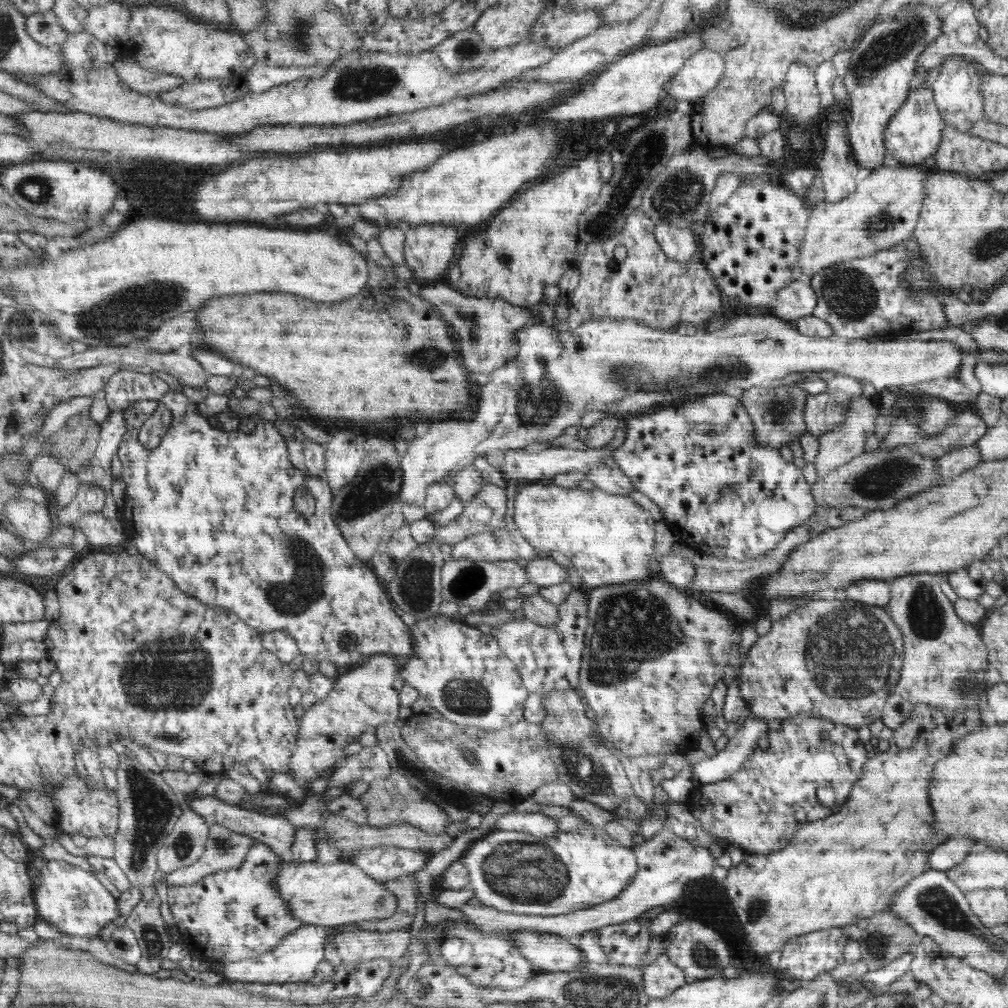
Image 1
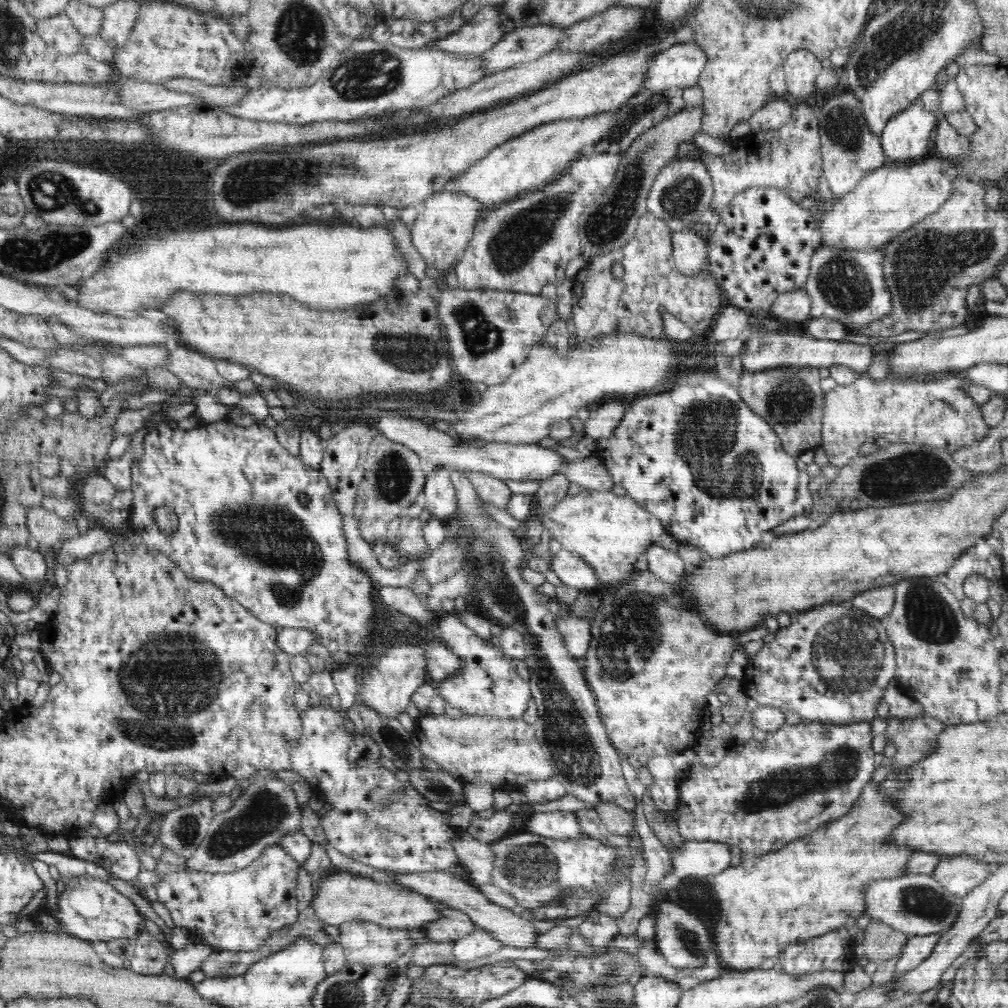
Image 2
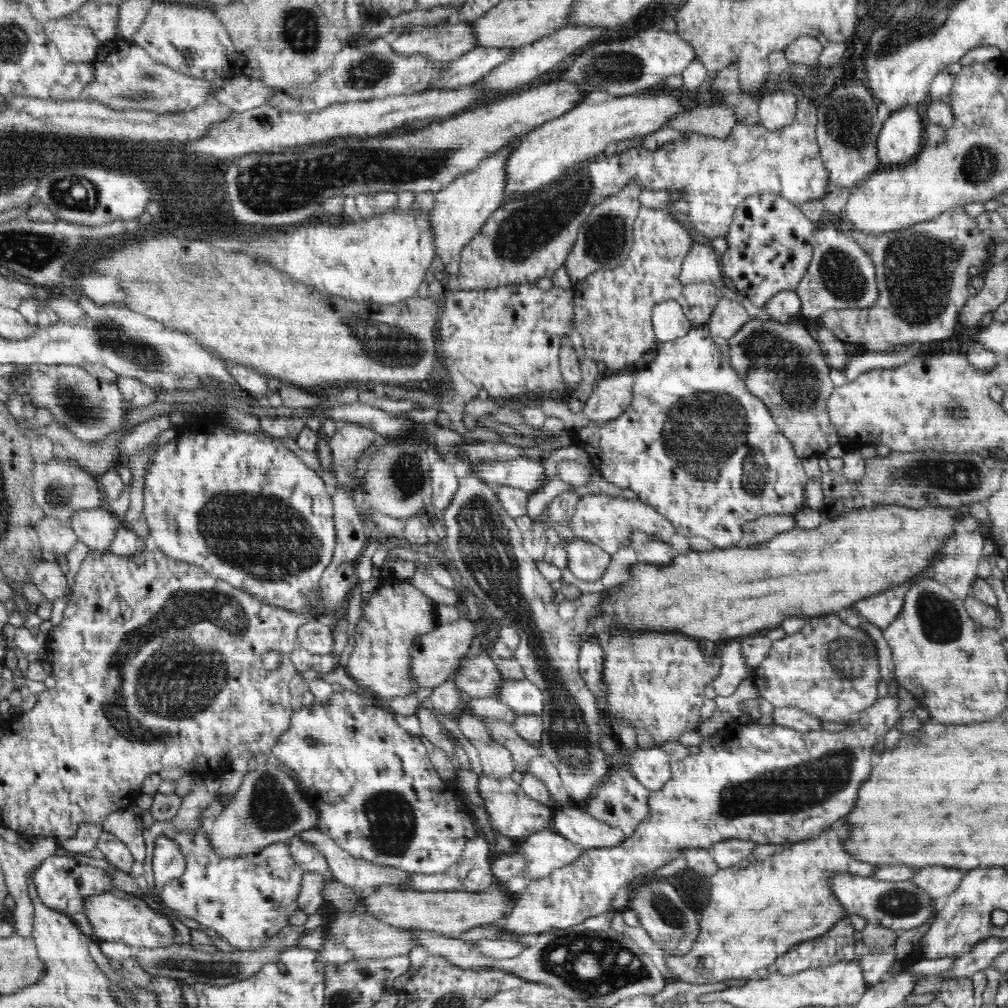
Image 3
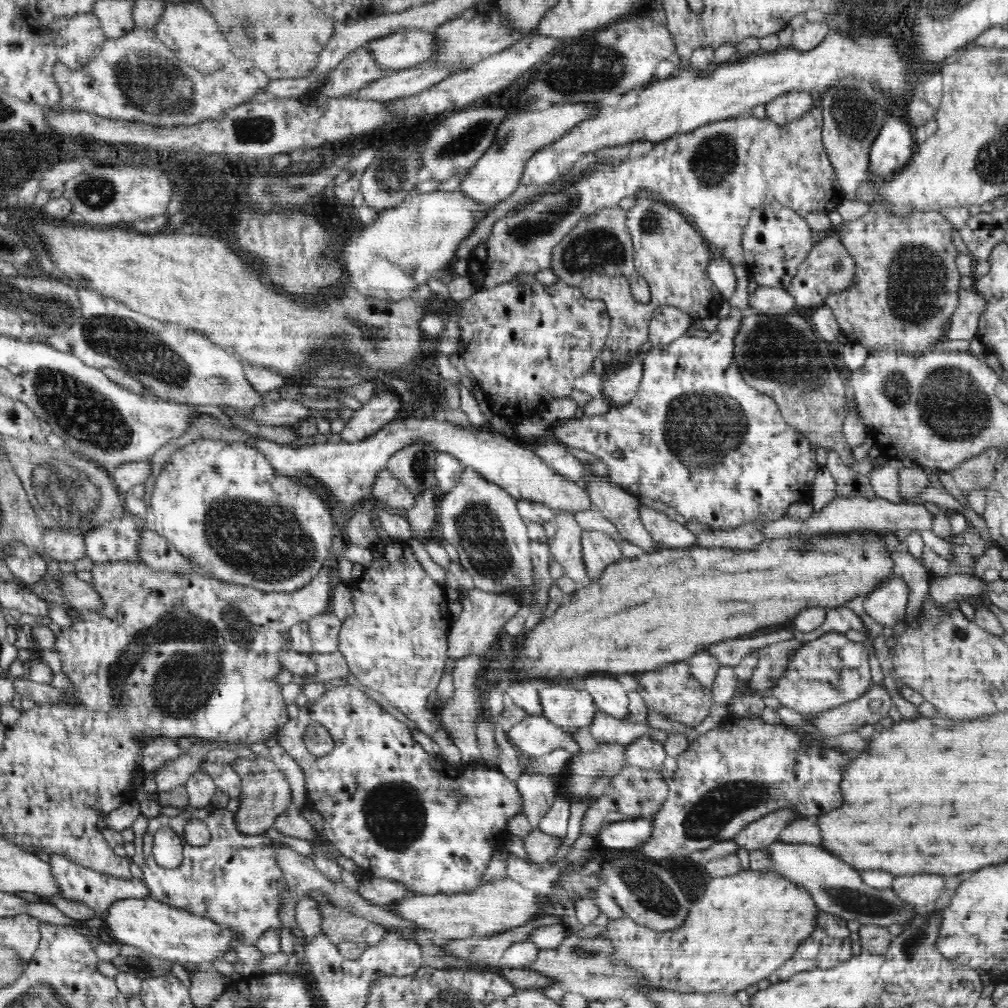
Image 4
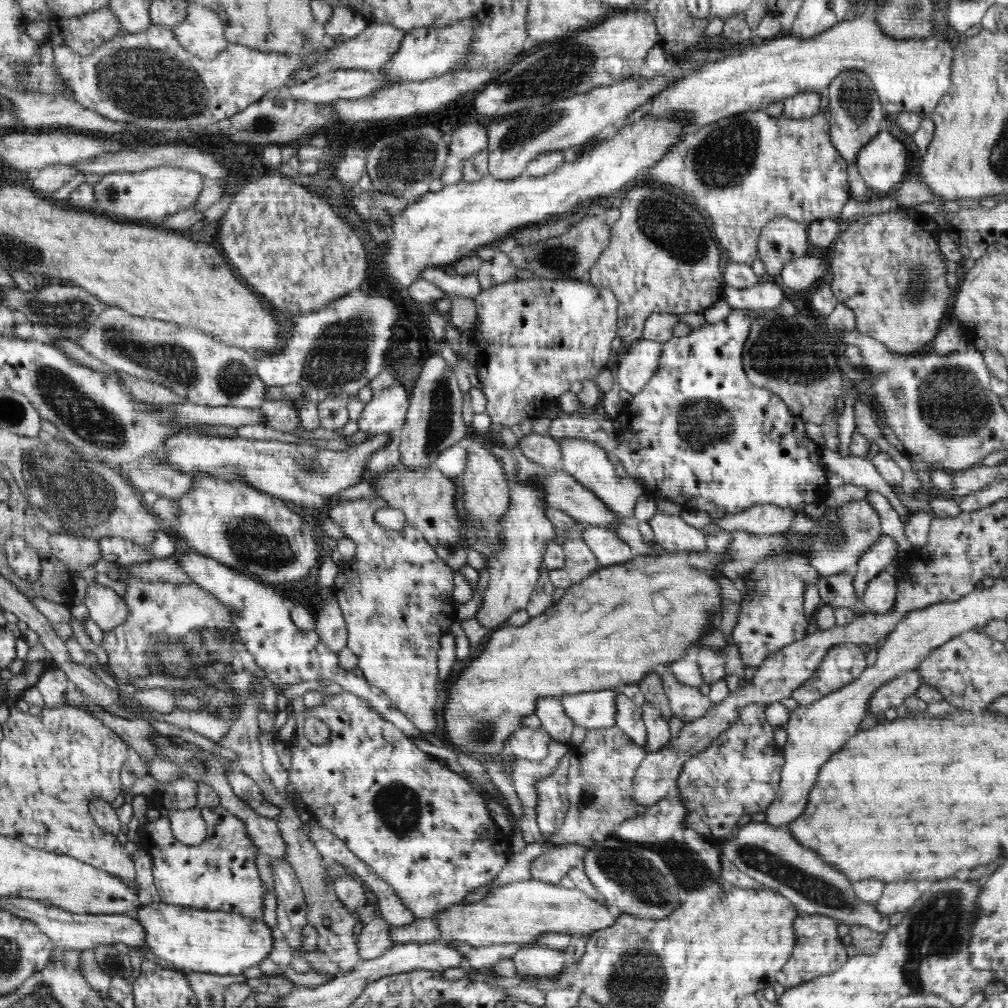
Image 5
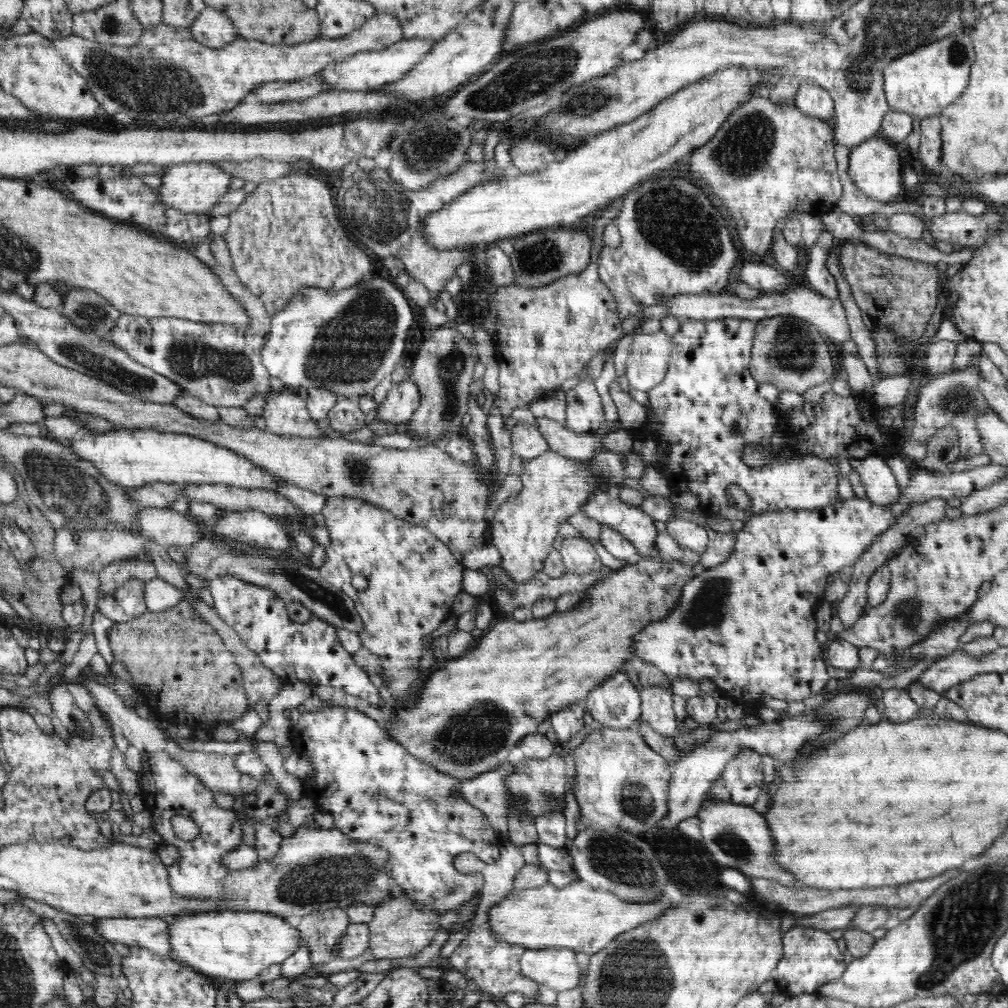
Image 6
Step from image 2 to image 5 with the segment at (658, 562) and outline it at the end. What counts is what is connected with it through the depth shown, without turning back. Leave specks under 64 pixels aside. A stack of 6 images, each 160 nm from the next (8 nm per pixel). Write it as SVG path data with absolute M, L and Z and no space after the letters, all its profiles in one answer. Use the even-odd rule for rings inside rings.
M560 438L555 439L560 443L560 453L562 453L563 470L572 476L578 483L589 490L600 500L608 510L614 515L618 515L624 522L632 521L634 517L634 509L638 498L644 494L644 486L642 481L636 481L627 477L620 478L616 474L615 466L613 466L607 457L607 452L598 446L595 442L580 440L579 438Z

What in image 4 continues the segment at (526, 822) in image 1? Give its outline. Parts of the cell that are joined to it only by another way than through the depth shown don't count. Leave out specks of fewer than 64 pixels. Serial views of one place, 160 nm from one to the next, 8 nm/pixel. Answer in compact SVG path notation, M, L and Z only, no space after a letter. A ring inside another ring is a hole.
M653 817L611 822L597 836L599 849L630 850L644 844L652 832Z

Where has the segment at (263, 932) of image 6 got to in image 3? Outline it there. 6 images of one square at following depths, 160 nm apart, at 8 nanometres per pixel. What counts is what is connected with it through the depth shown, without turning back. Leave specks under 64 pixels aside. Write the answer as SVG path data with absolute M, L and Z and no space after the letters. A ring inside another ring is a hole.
M118 889L95 894L83 902L86 916L92 926L92 939L97 942L124 943L131 948L170 948L176 945L175 930L163 914L150 908L142 899Z

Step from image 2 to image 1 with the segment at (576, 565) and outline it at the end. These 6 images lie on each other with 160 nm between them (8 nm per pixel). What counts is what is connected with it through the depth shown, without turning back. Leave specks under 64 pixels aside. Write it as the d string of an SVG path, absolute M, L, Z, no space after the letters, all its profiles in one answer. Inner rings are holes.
M540 555L534 560L523 563L527 582L532 582L536 586L554 586L566 582L568 578L568 569L564 569L548 556Z

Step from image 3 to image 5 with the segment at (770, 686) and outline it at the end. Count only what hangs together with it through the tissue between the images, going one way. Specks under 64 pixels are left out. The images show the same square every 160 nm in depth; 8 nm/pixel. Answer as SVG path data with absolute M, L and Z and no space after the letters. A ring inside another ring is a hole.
M840 643L829 648L814 674L791 697L800 705L812 704L822 696L854 682L867 668L860 645Z

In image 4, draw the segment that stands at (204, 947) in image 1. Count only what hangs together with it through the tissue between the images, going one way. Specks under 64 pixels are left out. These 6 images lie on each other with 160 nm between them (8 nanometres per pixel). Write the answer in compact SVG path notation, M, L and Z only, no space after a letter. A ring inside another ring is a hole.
M187 804L185 811L175 817L157 816L150 819L150 826L143 834L143 874L145 883L150 889L151 898L170 906L186 909L196 916L203 916L213 920L216 924L233 928L238 941L242 945L255 945L258 938L266 930L276 930L280 926L280 892L282 888L289 888L284 878L282 869L278 867L272 851L272 841L266 836L254 836L253 834L242 834L236 826L235 816L226 807L218 808L210 804L206 809L194 808ZM190 820L200 820L207 824L211 838L206 846L192 846L186 839L182 838L182 828L188 826ZM164 827L170 827L182 838L183 860L178 868L162 868L153 857L153 836L155 832Z

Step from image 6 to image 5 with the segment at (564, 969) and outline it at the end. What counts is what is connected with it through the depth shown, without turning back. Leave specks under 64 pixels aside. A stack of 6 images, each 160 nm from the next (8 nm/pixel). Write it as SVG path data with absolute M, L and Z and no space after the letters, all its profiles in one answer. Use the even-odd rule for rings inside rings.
M541 945L524 946L515 949L512 963L522 977L558 978L566 968L564 952Z

